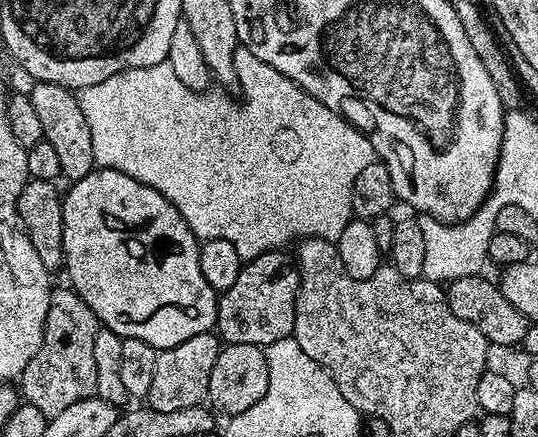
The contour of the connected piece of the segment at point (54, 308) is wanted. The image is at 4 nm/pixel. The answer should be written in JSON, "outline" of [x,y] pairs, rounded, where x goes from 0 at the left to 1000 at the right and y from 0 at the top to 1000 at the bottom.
{"outline":[[[100,657],[93,666],[80,783],[65,819],[50,828],[50,847],[43,847],[43,856],[35,863],[35,897],[45,922],[65,929],[65,938],[72,938],[86,957],[117,947],[125,929],[139,929],[139,920],[154,920],[180,902],[177,892],[177,764],[184,735],[169,709],[169,700],[162,700],[162,691],[154,691],[154,682],[147,682],[147,673],[138,668],[134,657],[119,657]]]}

